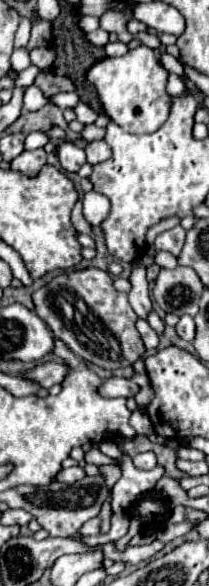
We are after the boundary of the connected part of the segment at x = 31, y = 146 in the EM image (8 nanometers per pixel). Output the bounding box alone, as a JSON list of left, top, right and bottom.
[24,132,48,150]

